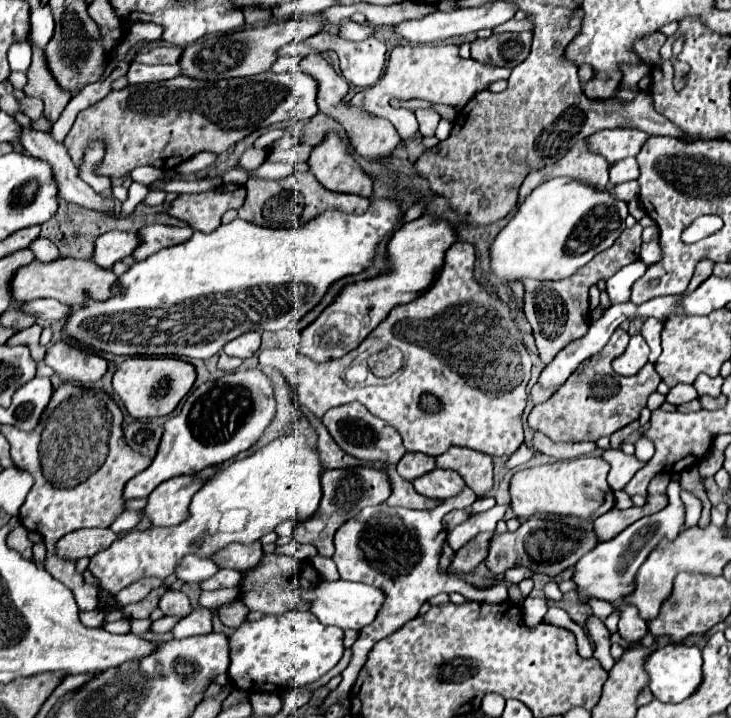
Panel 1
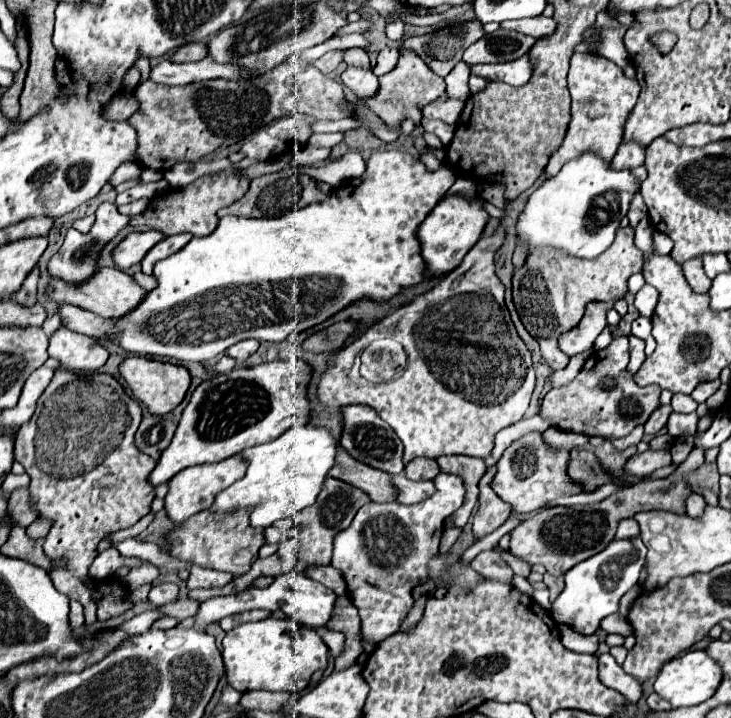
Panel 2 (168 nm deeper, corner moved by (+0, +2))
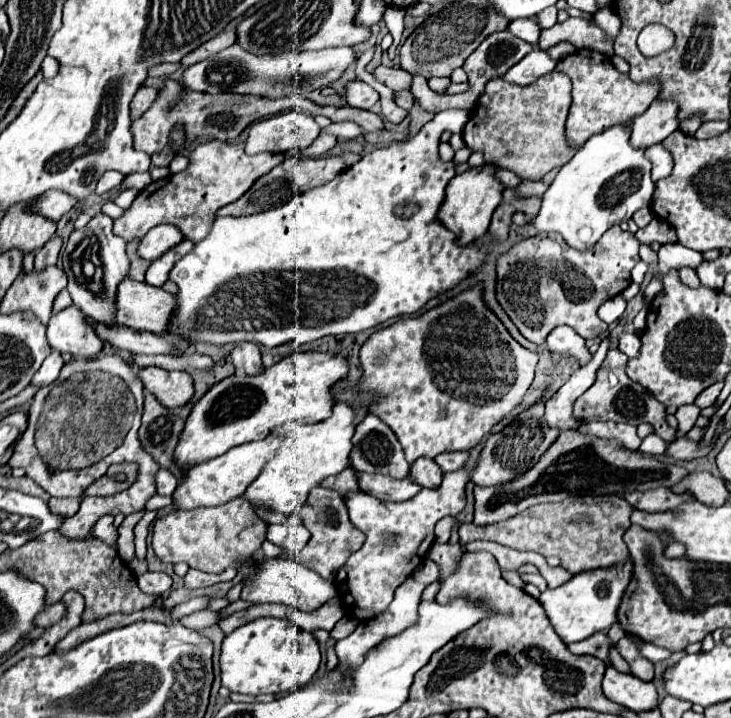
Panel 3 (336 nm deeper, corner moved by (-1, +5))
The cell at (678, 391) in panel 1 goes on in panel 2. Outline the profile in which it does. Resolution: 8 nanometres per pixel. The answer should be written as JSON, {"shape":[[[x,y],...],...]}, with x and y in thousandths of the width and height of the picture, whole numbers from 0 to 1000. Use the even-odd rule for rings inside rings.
{"shape":[[[921,549],[918,568],[921,568],[923,574],[943,577],[943,574],[951,574],[951,568],[953,568],[953,560],[951,560],[951,557],[948,557],[943,549]]]}

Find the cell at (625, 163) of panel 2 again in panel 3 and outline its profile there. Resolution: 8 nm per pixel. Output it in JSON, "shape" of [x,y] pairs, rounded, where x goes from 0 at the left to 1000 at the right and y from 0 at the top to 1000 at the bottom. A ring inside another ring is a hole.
{"shape":[[[897,138],[878,160],[865,169],[865,202],[889,205],[911,194],[927,177],[927,143],[919,138]]]}

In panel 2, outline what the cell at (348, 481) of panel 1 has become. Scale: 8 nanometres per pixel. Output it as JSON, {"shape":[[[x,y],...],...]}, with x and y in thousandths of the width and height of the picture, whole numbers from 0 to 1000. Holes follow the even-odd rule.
{"shape":[[[447,666],[445,677],[439,680],[439,688],[434,691],[434,699],[423,705],[417,713],[417,730],[409,741],[409,766],[406,766],[406,783],[412,788],[447,788],[453,786],[453,769],[456,769],[456,747],[458,741],[475,735],[488,716],[488,710],[505,699],[505,688],[497,682],[488,682],[486,677],[477,677],[475,671],[466,671],[464,666]]]}

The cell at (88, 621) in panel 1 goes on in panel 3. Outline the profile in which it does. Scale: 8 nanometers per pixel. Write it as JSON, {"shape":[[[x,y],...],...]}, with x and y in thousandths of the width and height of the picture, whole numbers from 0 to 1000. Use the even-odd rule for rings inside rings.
{"shape":[[[85,840],[66,843],[52,854],[52,859],[47,862],[47,870],[49,873],[68,873],[71,868],[77,868],[77,865],[82,865],[88,859],[88,851],[90,851],[90,845]]]}

